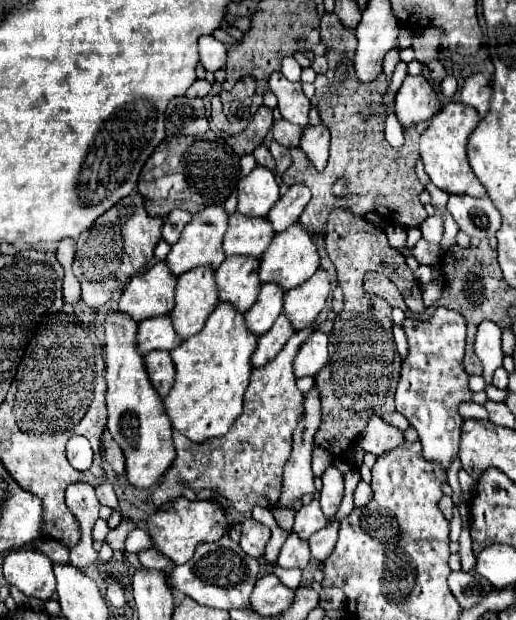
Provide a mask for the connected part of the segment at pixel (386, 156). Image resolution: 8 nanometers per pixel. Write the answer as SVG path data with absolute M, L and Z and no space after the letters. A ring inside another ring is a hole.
M355 72L349 74L345 84L333 82L333 78L327 78L327 74L317 74L313 84L315 84L315 94L311 98L311 104L319 110L321 122L331 130L331 152L327 168L319 172L315 170L315 166L311 166L311 160L305 156L300 147L290 149L293 162L283 174L283 182L287 186L295 182L305 182L313 194L299 222L311 234L319 234L325 230L329 212L341 206L353 210L359 216L375 212L383 220L407 228L421 226L421 222L427 218L427 212L419 200L419 194L425 188L415 174L415 164L419 160L419 136L429 124L421 122L405 128L405 144L401 148L393 148L387 144L383 130L385 130L387 110L393 108L395 104L383 102L391 84L391 78L385 72L381 72L379 78L375 78L375 82L369 84L359 82L355 78ZM339 176L347 180L347 198L337 198L331 190Z

